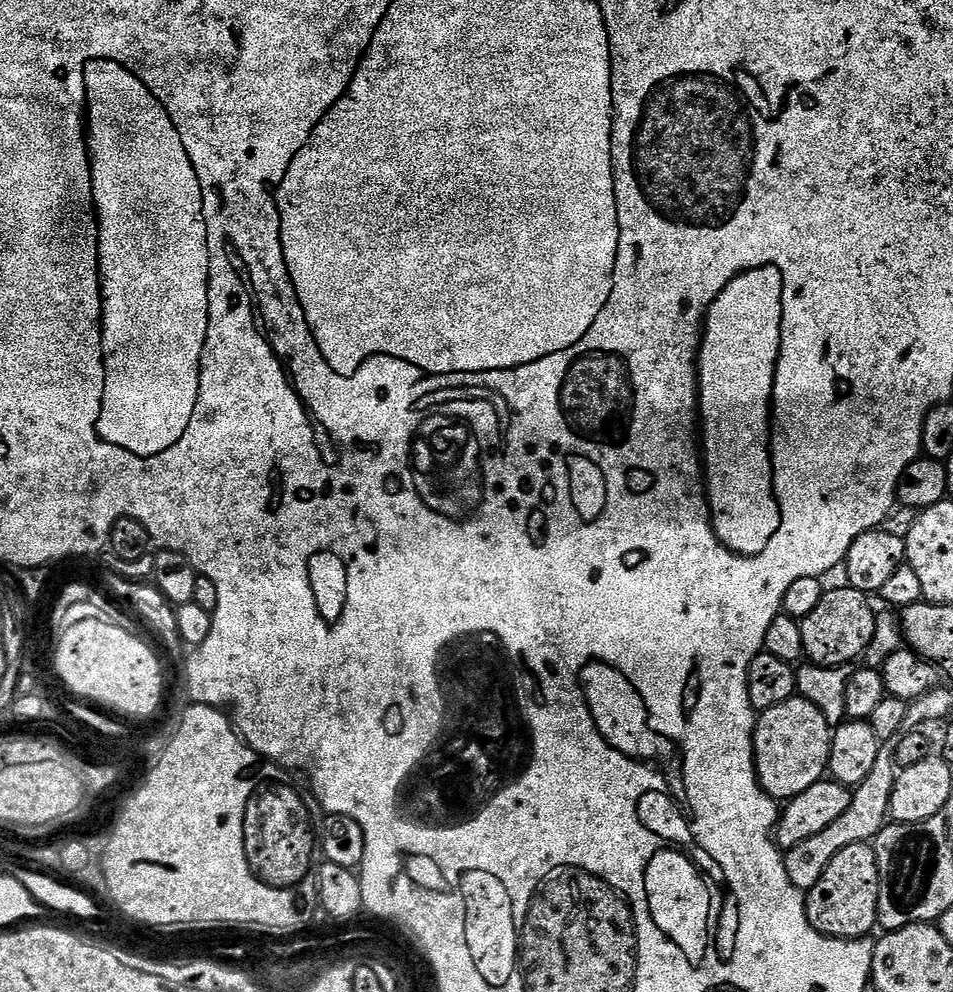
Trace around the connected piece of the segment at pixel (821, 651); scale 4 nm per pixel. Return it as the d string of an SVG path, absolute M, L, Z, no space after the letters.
M843 586L844 588L829 587L824 593L822 602L806 614L806 618L800 621L802 630L802 646L804 655L811 663L822 666L834 666L840 664L851 665L867 653L872 639L876 637L878 621L876 612L872 609L869 593L859 592L857 588Z

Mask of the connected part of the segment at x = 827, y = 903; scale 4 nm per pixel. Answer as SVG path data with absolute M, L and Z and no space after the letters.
M871 843L846 846L834 854L834 862L822 870L822 878L813 888L807 889L808 921L823 936L839 940L858 940L877 927L876 911L880 893L880 875L876 849Z

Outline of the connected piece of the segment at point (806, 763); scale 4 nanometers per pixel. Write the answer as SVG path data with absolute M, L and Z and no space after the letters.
M799 694L778 706L763 709L759 713L756 730L752 733L752 749L756 752L756 776L766 794L770 794L777 802L787 802L802 794L802 790L810 790L810 786L825 779L833 731L833 725L828 724L826 718L822 718L822 710L818 710L814 702L805 700Z

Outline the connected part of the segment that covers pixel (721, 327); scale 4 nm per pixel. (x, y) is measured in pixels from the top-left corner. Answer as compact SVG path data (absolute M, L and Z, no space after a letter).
M764 260L764 264L756 264L756 268L740 268L740 272L732 272L732 276L724 280L724 288L720 288L720 292L716 292L712 300L708 300L704 312L700 312L700 332L696 332L696 352L692 352L692 384L696 384L696 404L692 404L692 440L696 440L696 461L700 464L700 496L704 496L704 516L708 516L708 528L712 528L716 544L720 544L720 548L724 548L728 556L736 556L736 560L757 560L759 556L764 556L764 551L772 548L772 540L776 540L776 536L784 532L784 500L780 500L780 468L776 468L776 448L780 448L780 444L776 444L776 440L780 440L780 436L776 436L776 384L780 384L780 364L784 357L784 348L788 348L788 344L784 344L784 268L780 268L776 260Z

